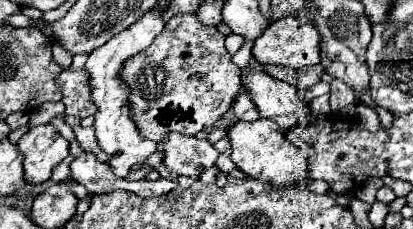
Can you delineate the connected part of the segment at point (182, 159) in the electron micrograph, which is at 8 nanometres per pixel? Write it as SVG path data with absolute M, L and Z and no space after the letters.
M169 133L167 141L159 145L165 151L165 165L169 171L187 177L199 177L205 169L213 167L219 153L209 141Z

